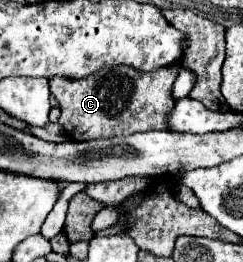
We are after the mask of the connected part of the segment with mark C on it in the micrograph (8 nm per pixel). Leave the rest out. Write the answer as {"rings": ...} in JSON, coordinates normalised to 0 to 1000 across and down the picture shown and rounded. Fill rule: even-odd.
{"rings":[[[737,244],[654,260],[630,275],[580,275],[539,252],[473,252],[416,260],[407,275],[333,298],[210,298],[210,359],[235,374],[251,405],[243,473],[259,504],[292,534],[391,534],[440,519],[523,519],[556,504],[671,496],[671,466],[687,458],[687,420],[720,405],[704,374],[712,313],[737,282]]]}

